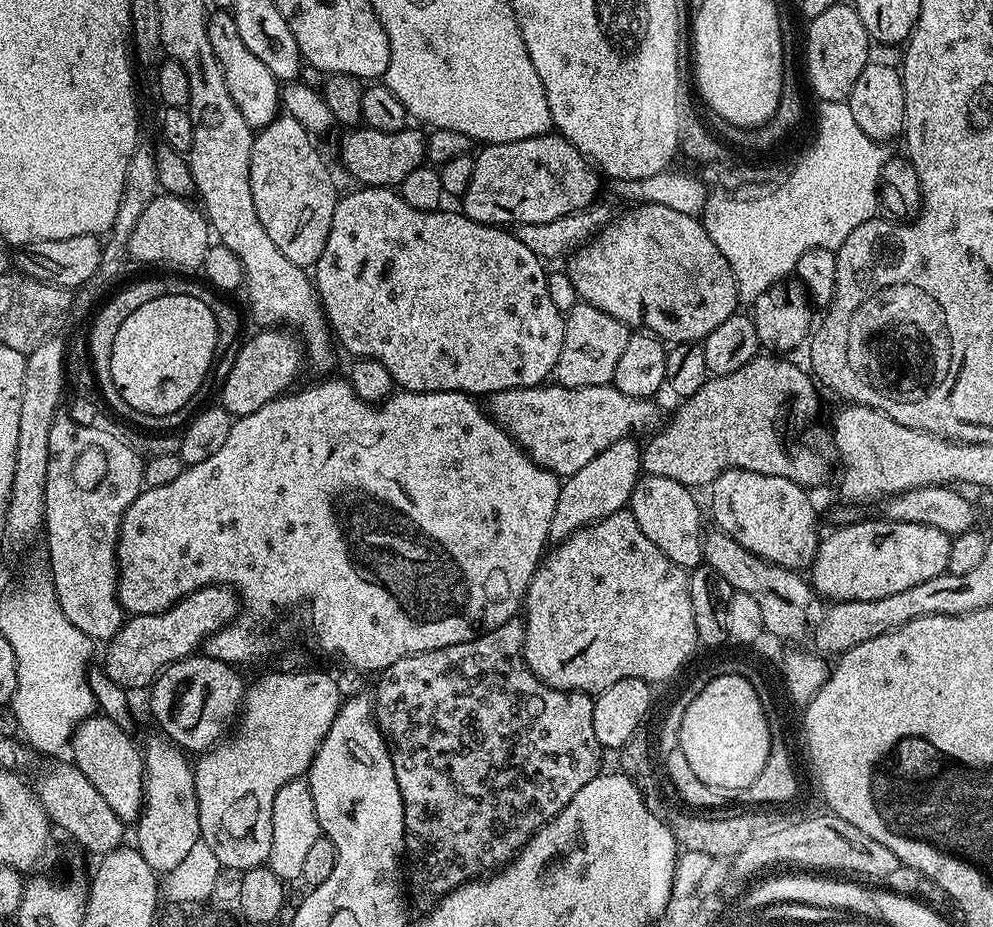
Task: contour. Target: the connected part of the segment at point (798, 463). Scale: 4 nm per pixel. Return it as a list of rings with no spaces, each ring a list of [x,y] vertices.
[[[758,354],[750,362],[746,362],[746,366],[742,366],[738,370],[734,370],[734,374],[722,374],[721,376],[712,376],[702,386],[702,390],[698,390],[693,396],[687,397],[683,401],[684,404],[672,416],[672,421],[653,438],[647,445],[642,448],[642,468],[647,475],[661,476],[662,478],[674,478],[674,482],[682,482],[687,488],[700,490],[700,487],[710,486],[719,476],[726,470],[731,468],[741,468],[742,470],[750,470],[754,474],[766,474],[767,476],[777,476],[778,478],[786,478],[790,482],[799,484],[805,490],[813,490],[819,484],[824,484],[828,480],[828,460],[820,452],[815,452],[806,441],[800,437],[800,432],[804,432],[816,420],[816,415],[820,412],[820,396],[816,393],[818,384],[815,379],[807,371],[803,372],[796,364],[791,364],[788,358],[781,358],[776,354]]]

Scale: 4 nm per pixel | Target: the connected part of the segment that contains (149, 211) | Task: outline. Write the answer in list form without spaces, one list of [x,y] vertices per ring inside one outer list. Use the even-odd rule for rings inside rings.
[[[157,194],[155,197],[153,197],[152,201],[149,202],[145,210],[142,212],[141,217],[138,218],[138,222],[135,223],[134,230],[129,236],[129,242],[127,244],[129,257],[131,257],[133,261],[136,259],[140,264],[165,264],[165,269],[179,270],[184,274],[191,273],[191,268],[196,268],[196,270],[203,269],[204,259],[206,258],[206,254],[208,253],[208,249],[210,247],[210,225],[208,223],[207,216],[204,215],[203,211],[201,211],[201,209],[197,207],[195,203],[192,205],[192,202],[193,201],[191,199],[182,196],[169,196],[167,194]]]

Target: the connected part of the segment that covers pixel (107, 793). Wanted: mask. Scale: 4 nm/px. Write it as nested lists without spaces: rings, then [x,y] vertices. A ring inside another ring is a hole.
[[[103,714],[87,716],[72,733],[70,749],[71,763],[76,765],[90,782],[94,782],[94,790],[102,794],[102,799],[125,822],[135,822],[140,819],[144,808],[144,758],[141,749],[136,748],[133,737],[122,730],[110,718]]]

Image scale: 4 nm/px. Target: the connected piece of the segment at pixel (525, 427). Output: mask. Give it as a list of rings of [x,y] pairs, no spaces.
[[[545,382],[539,388],[493,392],[488,402],[486,408],[492,419],[512,435],[525,454],[561,478],[574,475],[590,458],[598,458],[614,442],[636,434],[632,432],[646,431],[656,420],[651,399],[630,398],[612,384],[567,388]]]

